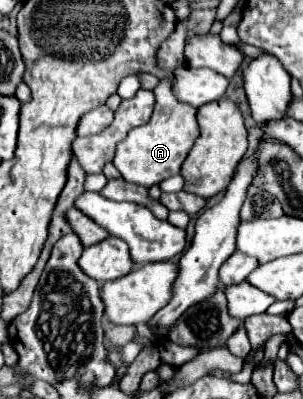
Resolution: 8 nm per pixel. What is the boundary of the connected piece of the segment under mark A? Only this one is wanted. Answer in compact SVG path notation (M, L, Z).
M165 78L155 88L155 110L151 120L145 126L133 128L129 136L117 146L115 152L115 168L121 172L121 176L127 182L141 184L145 188L151 188L153 184L159 184L175 174L179 174L181 164L189 150L193 148L197 136L199 136L199 124L197 124L197 108L191 104L179 102L171 92L171 80Z

